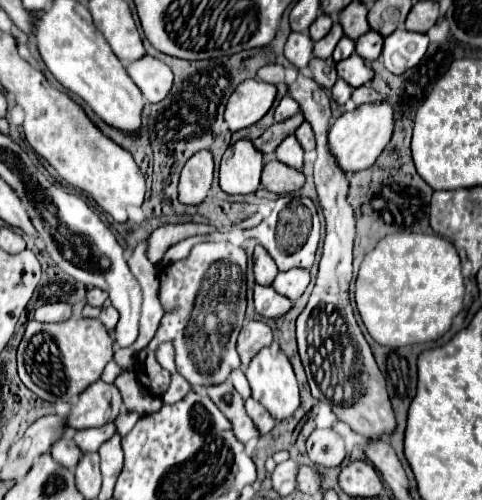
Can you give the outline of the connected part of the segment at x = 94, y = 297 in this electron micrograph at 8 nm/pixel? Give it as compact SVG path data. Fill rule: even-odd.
M93 287L93 289L87 291L87 303L93 305L93 307L101 307L107 297L109 297L109 295L107 295L103 289L97 289L97 287Z

